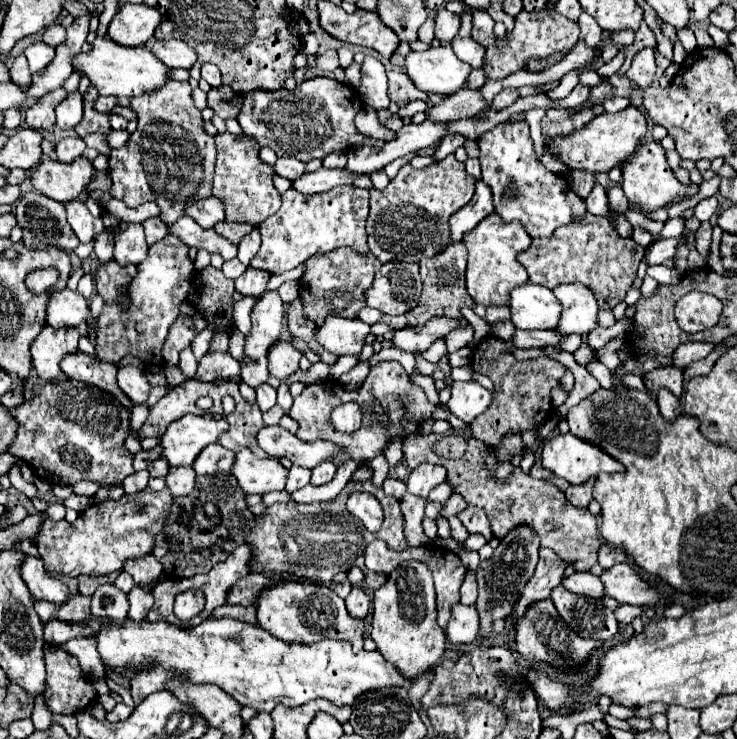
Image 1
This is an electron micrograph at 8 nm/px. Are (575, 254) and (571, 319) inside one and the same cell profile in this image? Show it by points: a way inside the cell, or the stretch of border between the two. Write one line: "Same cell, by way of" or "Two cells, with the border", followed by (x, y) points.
Two cells, with the border (553, 289), (556, 286), (574, 282), (585, 284), (588, 288), (592, 289), (593, 295), (597, 298), (598, 306), (601, 309)

